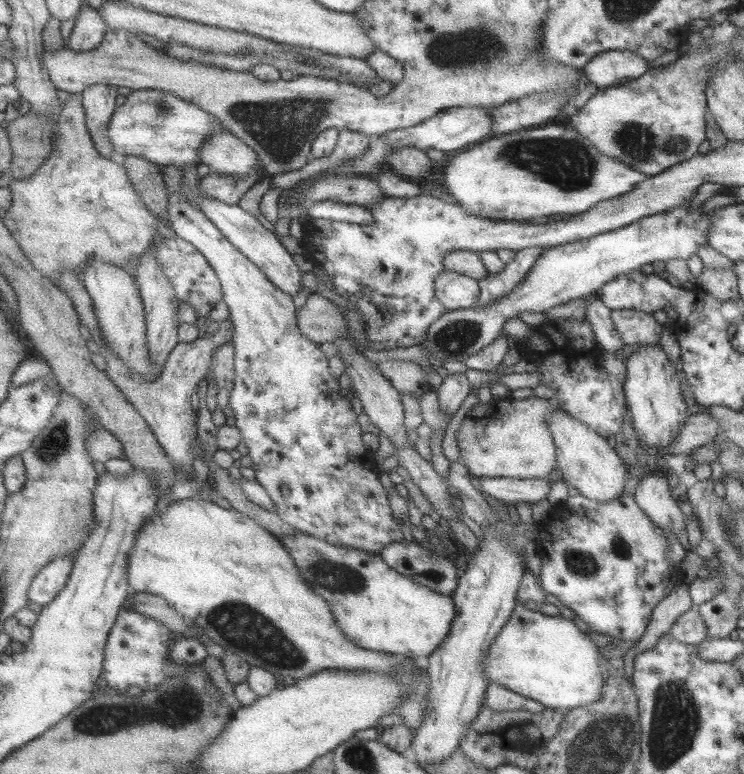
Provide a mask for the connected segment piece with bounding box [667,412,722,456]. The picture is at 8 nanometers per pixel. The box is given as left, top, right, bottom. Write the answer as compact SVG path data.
M707 413L689 414L680 425L674 440L667 446L667 452L672 455L686 454L689 456L697 447L711 443L717 434L721 434L717 420Z

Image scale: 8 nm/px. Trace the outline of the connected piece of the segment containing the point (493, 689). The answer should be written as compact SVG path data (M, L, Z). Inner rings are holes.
M490 683L487 689L485 704L493 710L523 710L541 711L546 709L539 701L527 698L519 692L513 692L501 684Z

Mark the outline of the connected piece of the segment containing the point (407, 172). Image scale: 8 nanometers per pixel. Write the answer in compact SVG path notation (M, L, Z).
M399 147L391 151L389 167L393 171L401 173L405 177L429 176L431 174L431 162L427 151L415 147Z

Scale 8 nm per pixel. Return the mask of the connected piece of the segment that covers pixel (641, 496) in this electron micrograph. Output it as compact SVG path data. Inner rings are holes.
M661 471L643 475L639 487L634 491L634 500L653 524L677 536L685 530L687 522L681 509L669 495L669 485L663 476Z

